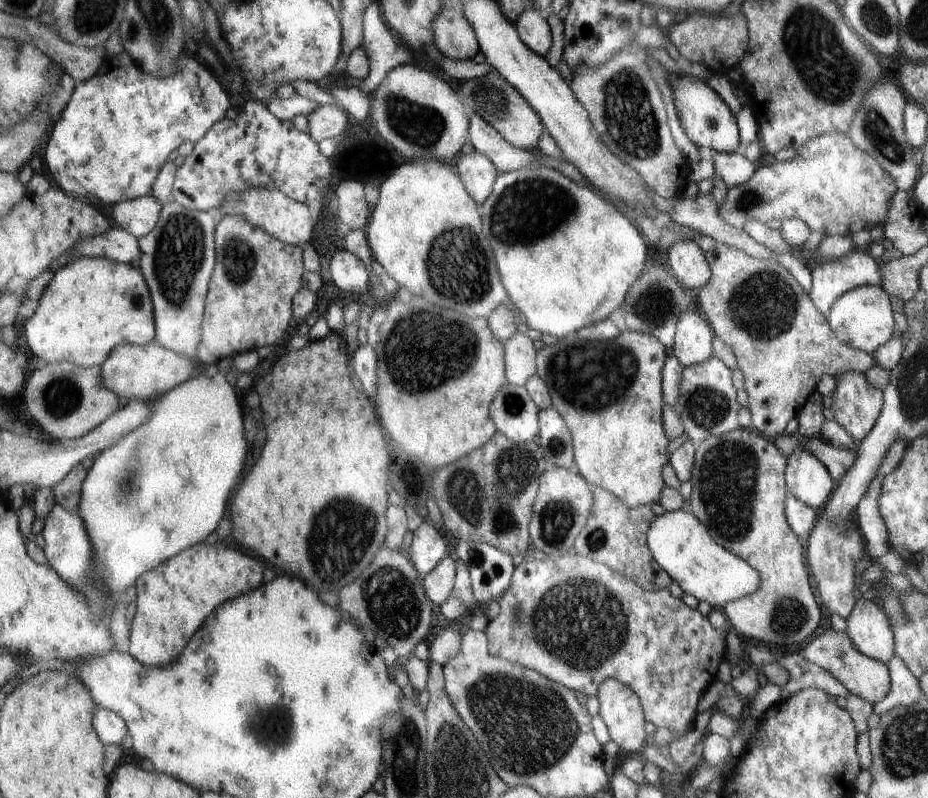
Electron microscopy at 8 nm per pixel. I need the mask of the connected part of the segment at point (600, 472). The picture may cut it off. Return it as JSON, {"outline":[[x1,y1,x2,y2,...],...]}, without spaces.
{"outline":[[624,331,610,342,586,342,580,338,560,340,556,346,545,345,538,351,538,375,550,387,555,407,564,415,576,438,580,472,593,485,608,489,632,508,661,502,668,486,664,469,671,463,670,438,665,428,664,369,671,350,656,335]]}

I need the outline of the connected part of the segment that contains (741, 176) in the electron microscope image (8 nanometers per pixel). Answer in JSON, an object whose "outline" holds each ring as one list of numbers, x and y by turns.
{"outline":[[741,151,736,153,714,152,712,160,715,174,718,175,728,188,740,186,756,172,757,163,746,159]]}

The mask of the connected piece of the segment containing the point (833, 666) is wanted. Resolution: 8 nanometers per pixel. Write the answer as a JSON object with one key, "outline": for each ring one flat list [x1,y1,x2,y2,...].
{"outline":[[834,627,828,628,818,636,811,637,810,642,806,644,801,653,807,661,813,662,829,672,853,695,859,696,873,705,884,700,891,691,893,676,889,674,888,667,883,662,862,654,845,632,838,632]]}

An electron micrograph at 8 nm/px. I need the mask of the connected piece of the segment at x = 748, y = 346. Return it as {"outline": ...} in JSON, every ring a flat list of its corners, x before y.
{"outline":[[725,243,717,244,715,251,706,253,707,260,710,262,711,271,714,273,708,284,705,284,698,292,699,308,703,316,710,324,715,336,721,338,732,348,737,358,737,368,742,371,744,379,744,389,748,394,748,405,752,417,751,428,758,431,766,437,781,433,786,430,786,425,792,418,795,418,798,411,804,406,806,399,817,390,819,381,824,375,838,378,846,371,864,374,869,368,874,366,872,355,866,354,864,351,856,350,844,344,830,328,828,319,814,306,809,294,806,294,800,287,794,276,783,267,780,263,767,261,764,259,752,257,745,253,742,249,726,245]]}

